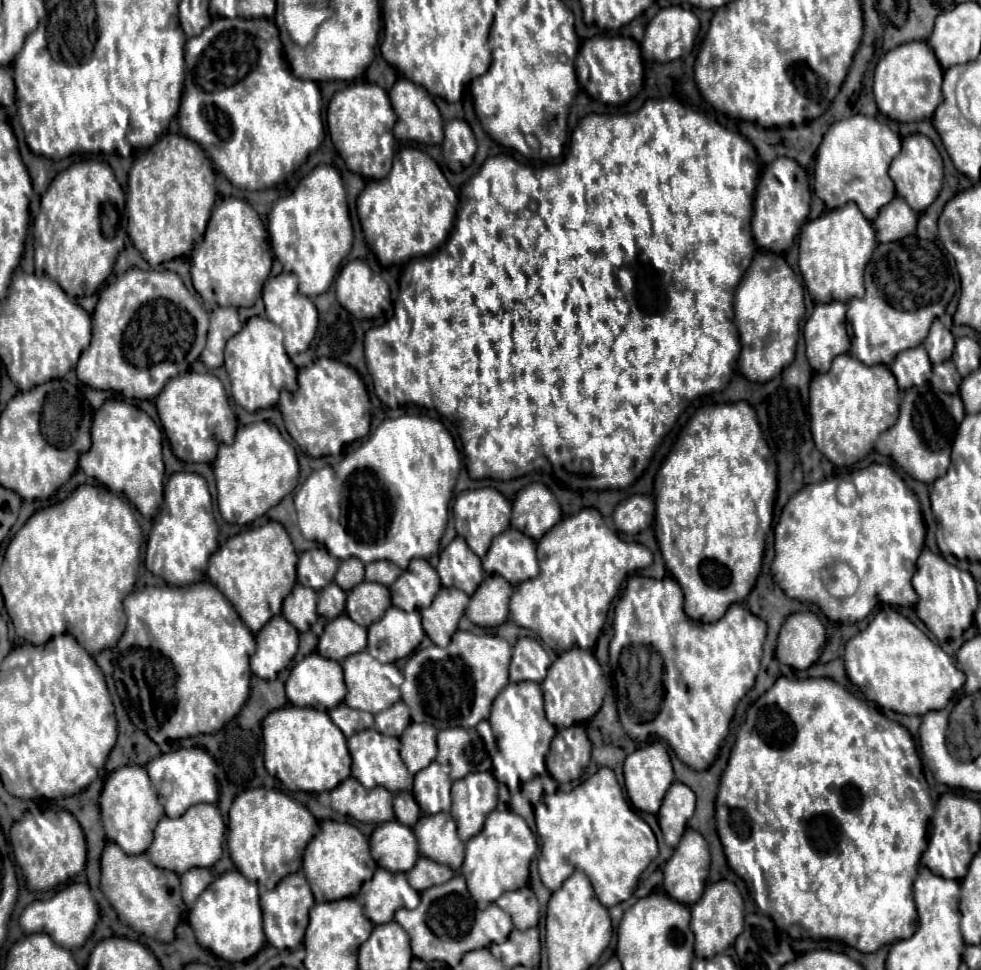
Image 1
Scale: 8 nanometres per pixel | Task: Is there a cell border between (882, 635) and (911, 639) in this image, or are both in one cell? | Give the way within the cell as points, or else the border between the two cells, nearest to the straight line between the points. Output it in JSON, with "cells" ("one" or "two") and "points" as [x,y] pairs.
{"cells":"one","points":[[900,626]]}

